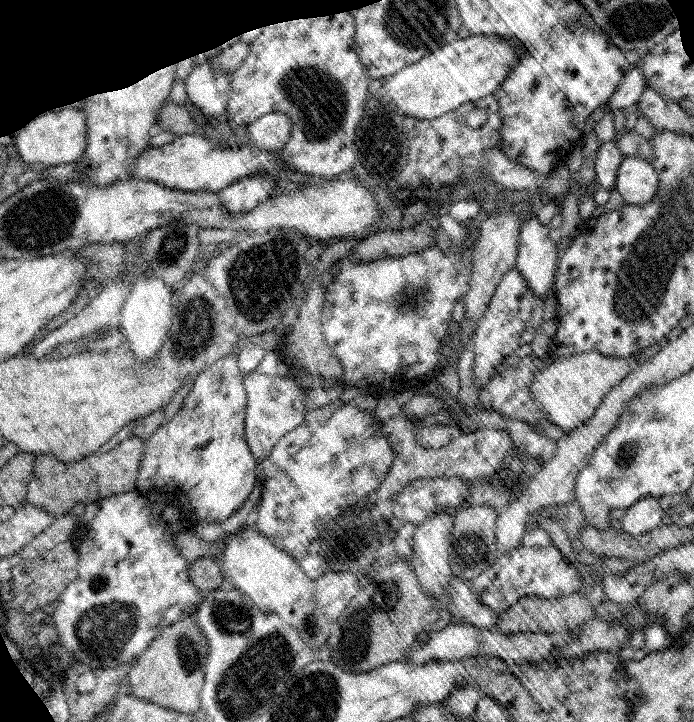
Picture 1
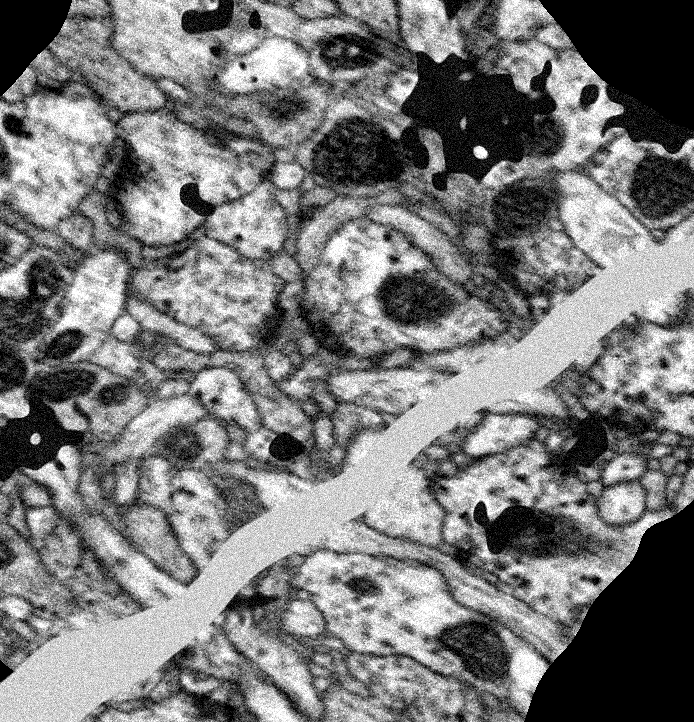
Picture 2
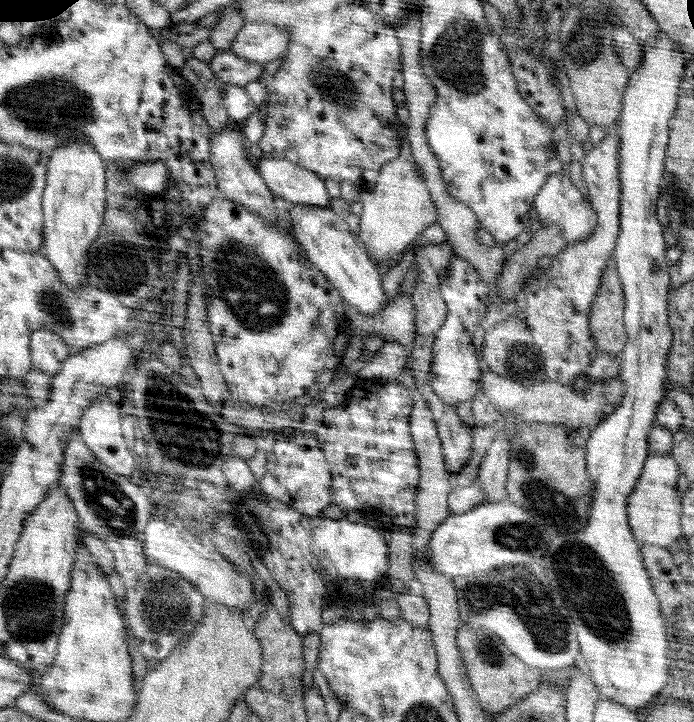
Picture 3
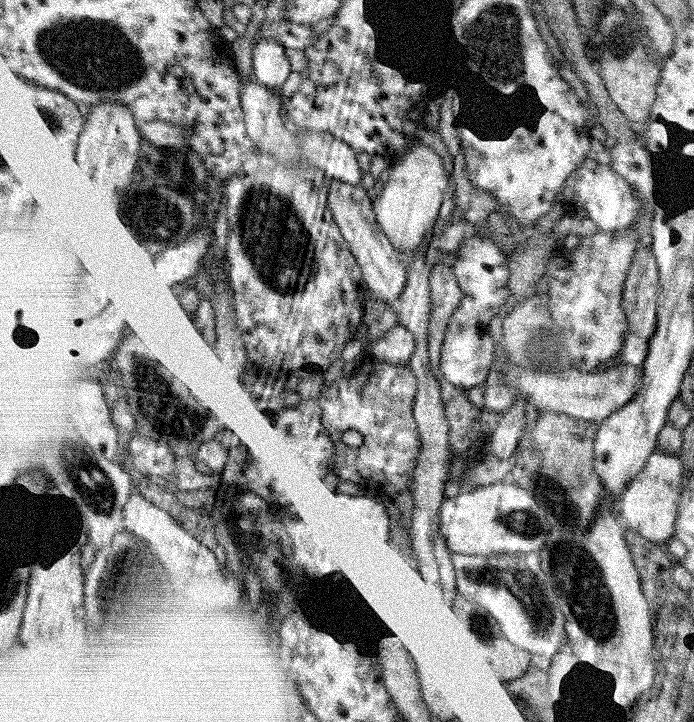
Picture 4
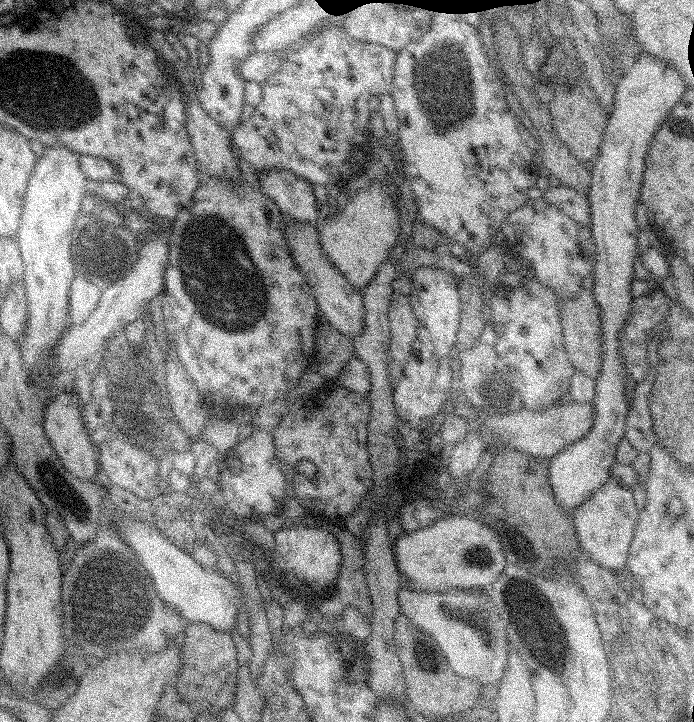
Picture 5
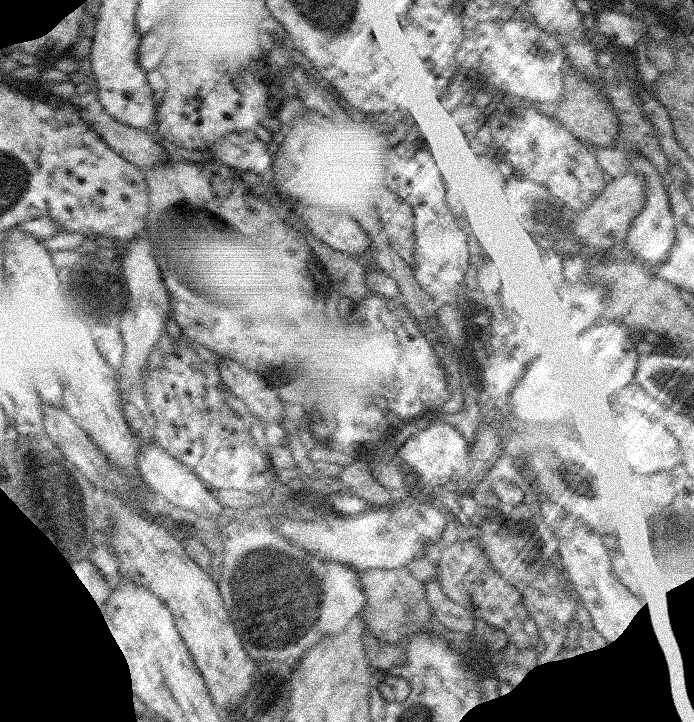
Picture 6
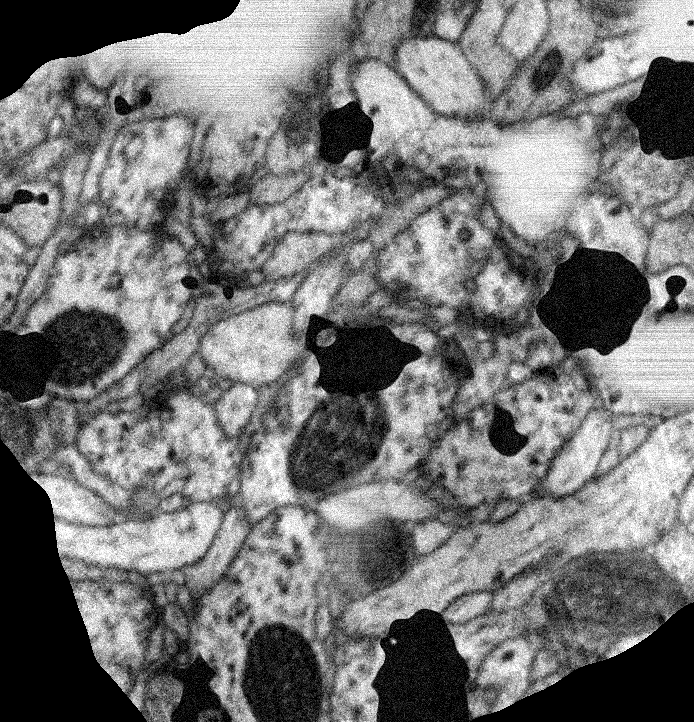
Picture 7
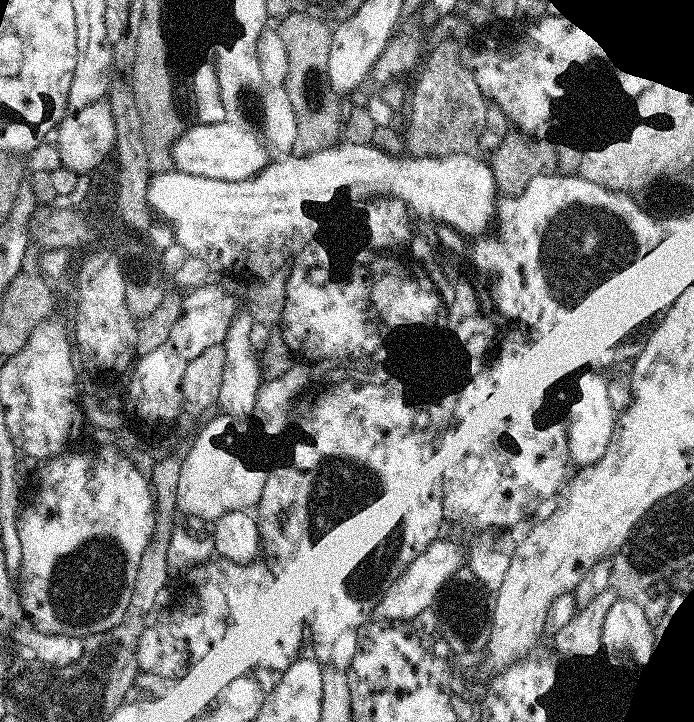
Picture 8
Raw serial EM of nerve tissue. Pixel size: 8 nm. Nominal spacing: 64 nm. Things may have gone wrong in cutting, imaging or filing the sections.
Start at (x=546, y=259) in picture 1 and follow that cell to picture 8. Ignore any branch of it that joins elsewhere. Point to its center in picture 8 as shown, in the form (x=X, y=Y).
(x=236, y=537)

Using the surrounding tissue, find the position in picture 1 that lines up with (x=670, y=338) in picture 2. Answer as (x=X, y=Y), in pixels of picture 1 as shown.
(x=511, y=74)

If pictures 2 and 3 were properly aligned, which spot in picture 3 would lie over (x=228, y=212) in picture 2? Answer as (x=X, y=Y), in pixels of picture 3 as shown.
(x=306, y=503)

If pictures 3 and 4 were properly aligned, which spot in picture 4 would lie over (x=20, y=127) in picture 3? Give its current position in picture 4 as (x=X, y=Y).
(x=58, y=72)

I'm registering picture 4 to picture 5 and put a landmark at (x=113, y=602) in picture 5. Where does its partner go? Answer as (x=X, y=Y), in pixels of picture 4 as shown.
(x=132, y=594)

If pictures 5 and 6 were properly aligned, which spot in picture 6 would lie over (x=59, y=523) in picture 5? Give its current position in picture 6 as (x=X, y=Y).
(x=196, y=552)

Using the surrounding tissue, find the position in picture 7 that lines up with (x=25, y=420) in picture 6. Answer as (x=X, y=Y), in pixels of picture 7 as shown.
(x=516, y=621)

